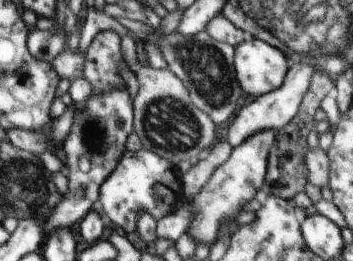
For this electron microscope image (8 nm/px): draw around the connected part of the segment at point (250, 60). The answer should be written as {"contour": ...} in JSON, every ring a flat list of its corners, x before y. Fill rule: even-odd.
{"contour":[[252,38,235,48,236,79,253,96,278,90,284,84,288,68,285,54,263,40]]}

